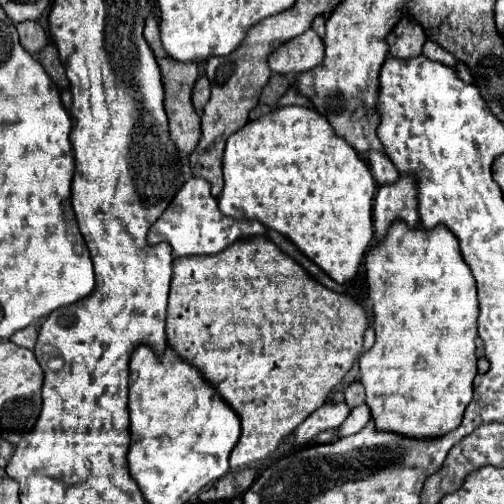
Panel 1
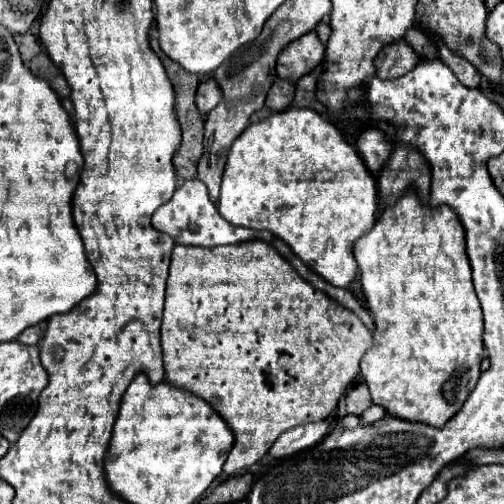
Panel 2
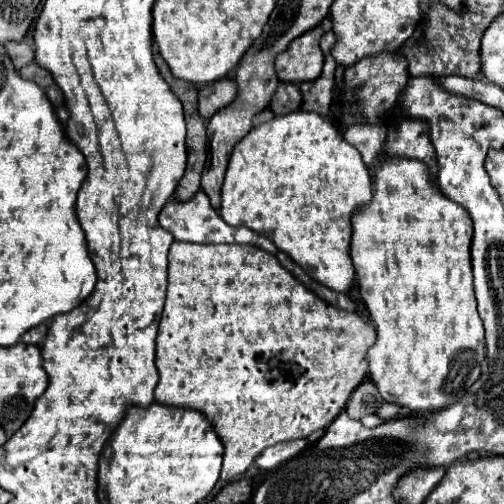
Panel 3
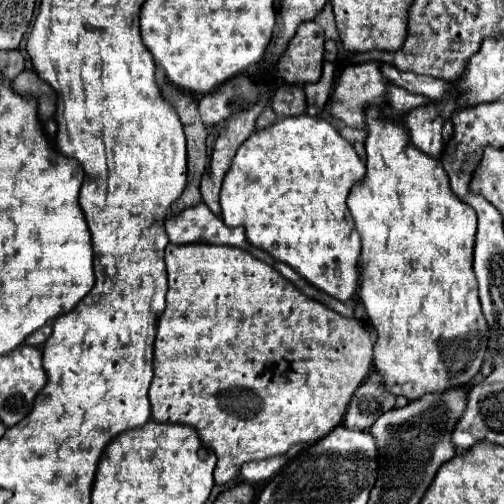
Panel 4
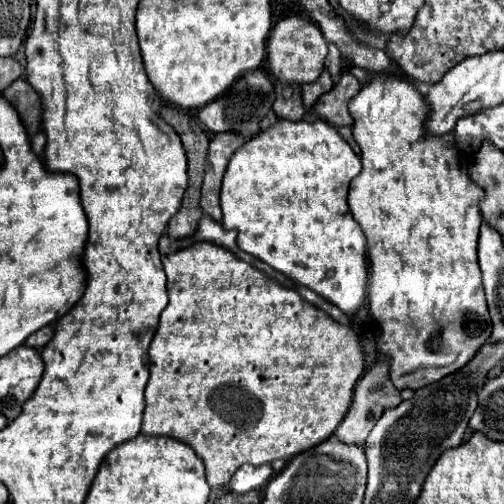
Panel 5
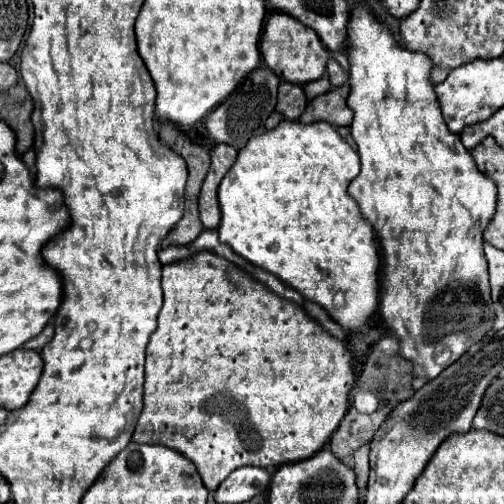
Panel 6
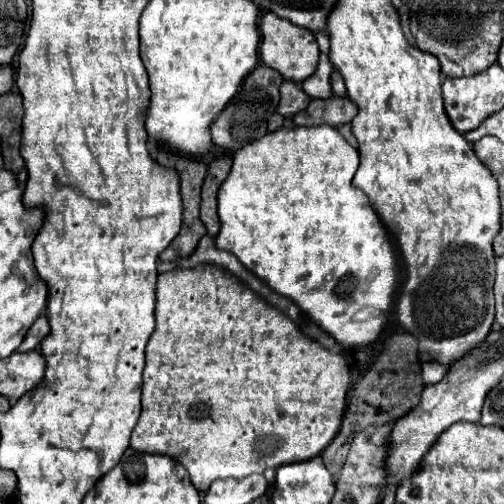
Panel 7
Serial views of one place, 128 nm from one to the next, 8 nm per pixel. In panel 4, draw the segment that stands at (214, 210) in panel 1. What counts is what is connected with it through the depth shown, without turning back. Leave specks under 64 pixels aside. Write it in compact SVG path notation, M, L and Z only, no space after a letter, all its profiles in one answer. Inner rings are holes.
M204 202L192 208L186 208L180 214L170 214L164 224L172 244L190 244L190 242L226 244L226 246L244 248L252 252L252 256L258 256L264 262L276 262L268 252L248 244L246 232L242 226L238 228L226 226L222 218L212 214L212 210Z

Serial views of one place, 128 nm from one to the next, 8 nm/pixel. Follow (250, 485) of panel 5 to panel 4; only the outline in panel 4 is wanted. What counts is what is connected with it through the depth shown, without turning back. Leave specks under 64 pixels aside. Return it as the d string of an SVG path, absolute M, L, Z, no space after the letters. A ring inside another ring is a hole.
M286 454L272 456L268 460L258 460L258 462L244 464L240 474L246 482L264 482L264 480L272 478L284 464L286 464Z

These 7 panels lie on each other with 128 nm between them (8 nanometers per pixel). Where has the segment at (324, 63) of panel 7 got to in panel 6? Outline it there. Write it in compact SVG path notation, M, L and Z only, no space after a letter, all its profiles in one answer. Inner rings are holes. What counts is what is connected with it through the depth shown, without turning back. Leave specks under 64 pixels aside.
M324 74L320 80L308 82L308 84L304 84L302 88L304 88L304 92L306 92L306 98L312 100L312 98L328 92L328 88L332 88L332 86L330 86L330 80L328 80L328 74Z

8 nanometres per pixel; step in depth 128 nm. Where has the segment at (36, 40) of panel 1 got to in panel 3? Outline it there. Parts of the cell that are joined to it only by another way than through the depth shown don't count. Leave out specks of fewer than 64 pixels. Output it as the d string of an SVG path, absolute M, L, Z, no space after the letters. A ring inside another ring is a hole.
M8 42L4 46L6 46L8 54L12 56L12 62L14 62L16 70L24 68L26 64L30 64L34 60L34 50L26 42Z

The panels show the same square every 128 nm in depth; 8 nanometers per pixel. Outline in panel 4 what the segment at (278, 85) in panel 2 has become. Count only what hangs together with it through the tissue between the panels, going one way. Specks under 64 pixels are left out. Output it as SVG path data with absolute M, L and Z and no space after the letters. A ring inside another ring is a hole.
M284 84L272 96L272 108L278 118L284 116L300 116L306 112L306 98L302 86Z

